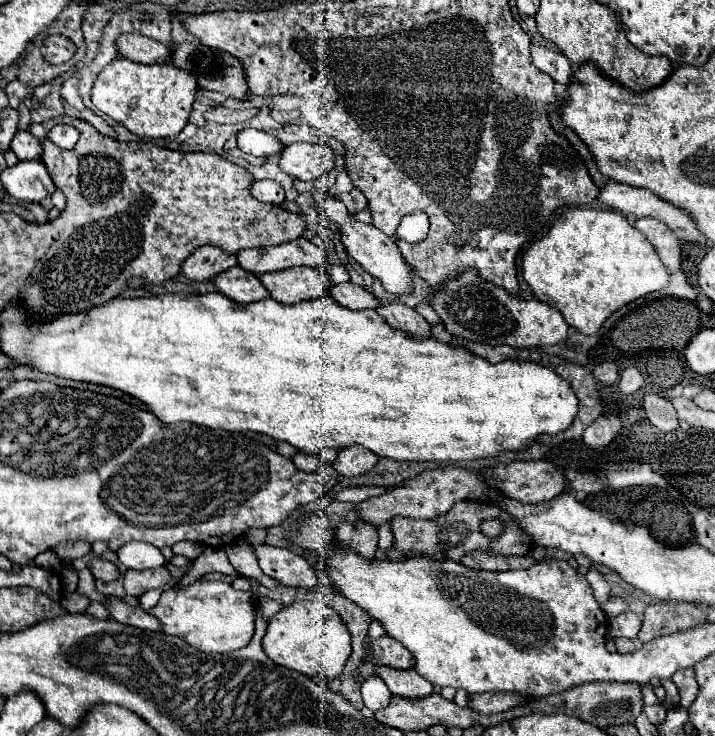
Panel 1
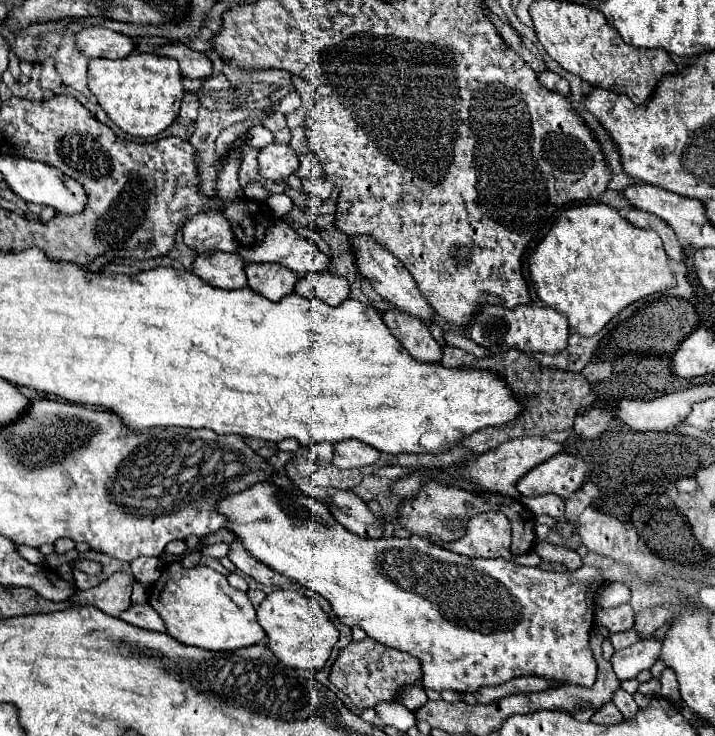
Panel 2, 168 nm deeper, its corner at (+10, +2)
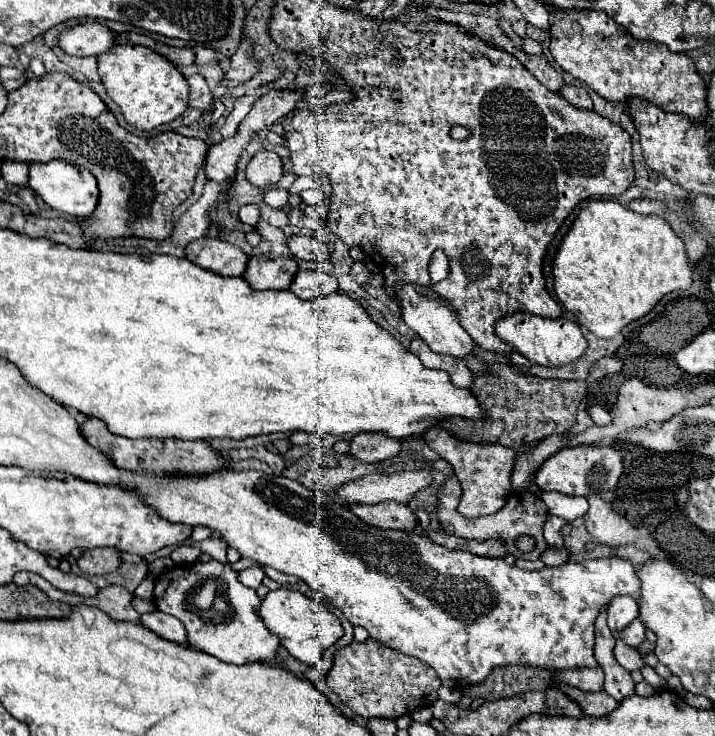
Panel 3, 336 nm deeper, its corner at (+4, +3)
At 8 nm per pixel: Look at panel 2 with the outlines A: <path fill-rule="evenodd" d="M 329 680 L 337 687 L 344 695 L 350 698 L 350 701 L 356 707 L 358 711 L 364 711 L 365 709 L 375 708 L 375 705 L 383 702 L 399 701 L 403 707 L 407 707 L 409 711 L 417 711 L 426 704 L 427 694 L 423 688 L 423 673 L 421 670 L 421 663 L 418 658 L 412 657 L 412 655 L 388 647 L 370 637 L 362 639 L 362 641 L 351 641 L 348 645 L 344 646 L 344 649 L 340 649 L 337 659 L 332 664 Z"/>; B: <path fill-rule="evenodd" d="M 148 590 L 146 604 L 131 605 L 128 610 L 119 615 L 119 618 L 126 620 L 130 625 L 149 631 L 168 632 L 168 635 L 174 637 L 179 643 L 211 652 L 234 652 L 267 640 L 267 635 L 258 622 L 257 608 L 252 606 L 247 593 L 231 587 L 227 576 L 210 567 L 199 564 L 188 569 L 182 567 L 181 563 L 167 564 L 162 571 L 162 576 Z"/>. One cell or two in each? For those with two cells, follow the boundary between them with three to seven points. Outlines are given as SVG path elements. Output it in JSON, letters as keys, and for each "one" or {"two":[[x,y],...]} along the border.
{"A":{"two":[[422,686],[406,686],[398,694],[397,699]]},"B":{"two":[[147,603],[162,619],[166,631]]}}

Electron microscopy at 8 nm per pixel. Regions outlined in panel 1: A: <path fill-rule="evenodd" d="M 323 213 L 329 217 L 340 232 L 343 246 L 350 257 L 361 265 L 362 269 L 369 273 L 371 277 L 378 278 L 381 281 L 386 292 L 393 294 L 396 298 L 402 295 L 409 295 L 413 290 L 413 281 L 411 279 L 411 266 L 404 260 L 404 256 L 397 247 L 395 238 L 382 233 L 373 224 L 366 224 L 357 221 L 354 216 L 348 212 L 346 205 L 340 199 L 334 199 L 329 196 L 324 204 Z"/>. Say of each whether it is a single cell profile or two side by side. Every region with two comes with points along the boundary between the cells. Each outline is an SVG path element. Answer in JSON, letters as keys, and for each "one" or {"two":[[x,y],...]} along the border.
{"A":"one"}

